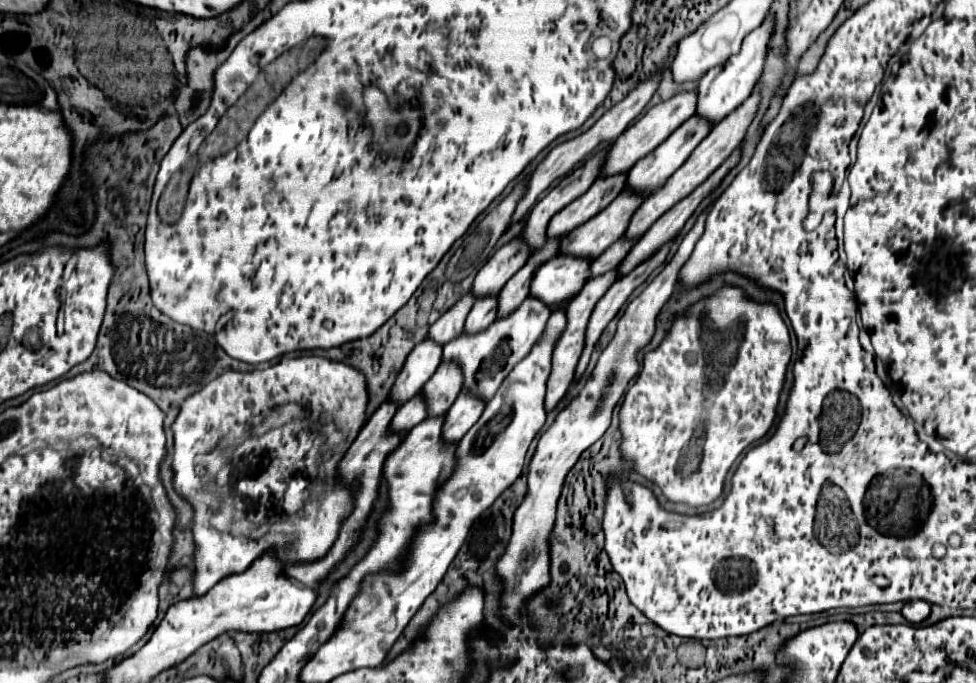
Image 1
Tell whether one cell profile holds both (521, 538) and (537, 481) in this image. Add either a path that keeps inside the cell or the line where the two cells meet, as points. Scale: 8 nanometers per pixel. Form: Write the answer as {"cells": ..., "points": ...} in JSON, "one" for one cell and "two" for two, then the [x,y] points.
{"cells":"one","points":[[533,528]]}

